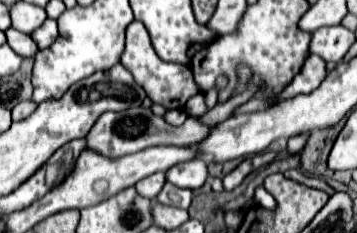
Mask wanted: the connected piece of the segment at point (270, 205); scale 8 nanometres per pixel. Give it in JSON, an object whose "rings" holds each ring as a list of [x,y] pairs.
{"rings":[[[260,186],[260,188],[256,188],[256,194],[254,194],[254,202],[258,204],[258,206],[262,206],[262,208],[266,208],[266,210],[270,210],[270,212],[274,212],[274,208],[276,208],[276,200],[264,190],[264,186]]]}

